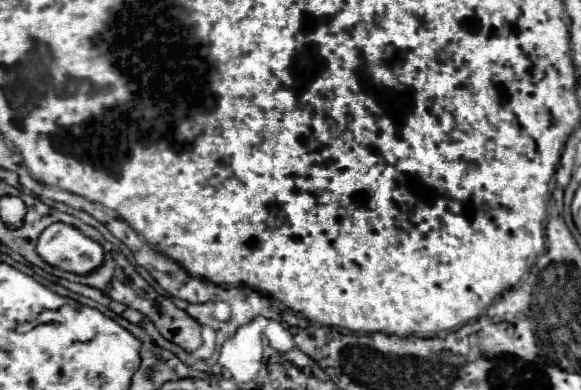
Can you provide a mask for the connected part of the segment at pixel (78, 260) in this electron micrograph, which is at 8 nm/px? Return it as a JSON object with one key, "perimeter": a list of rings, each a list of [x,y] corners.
{"perimeter":[[[63,222],[51,224],[39,236],[36,252],[47,264],[75,274],[89,274],[101,266],[105,254],[99,242]]]}

